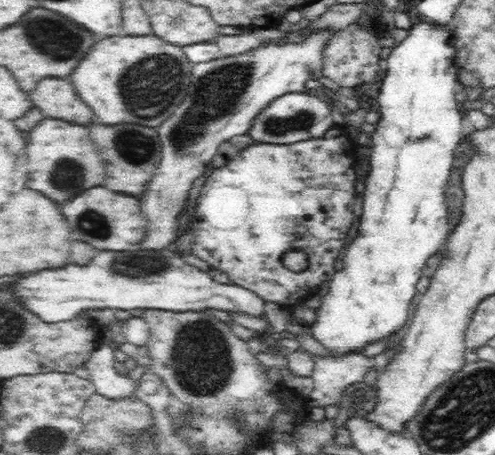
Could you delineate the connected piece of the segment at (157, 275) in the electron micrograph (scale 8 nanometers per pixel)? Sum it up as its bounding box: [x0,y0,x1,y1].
[20,246,263,323]

